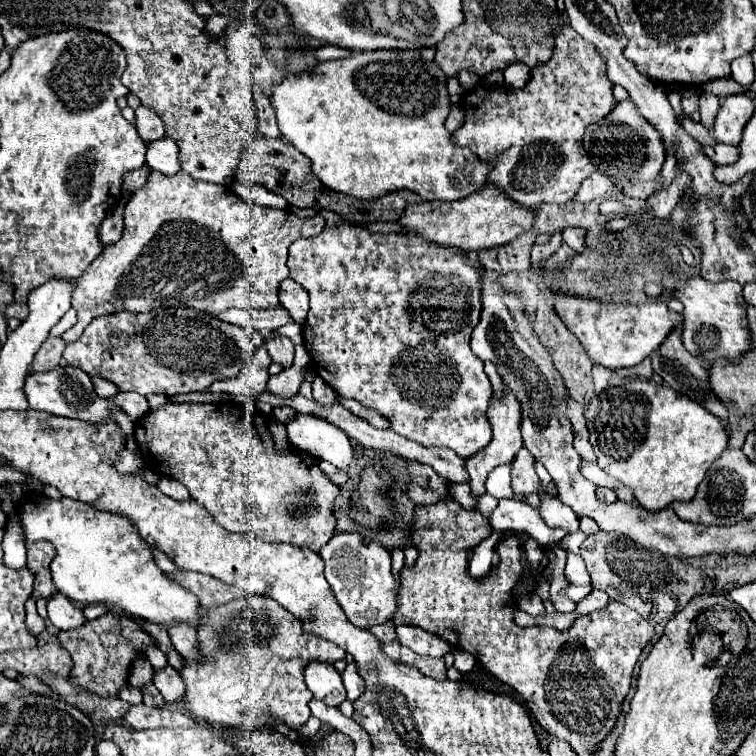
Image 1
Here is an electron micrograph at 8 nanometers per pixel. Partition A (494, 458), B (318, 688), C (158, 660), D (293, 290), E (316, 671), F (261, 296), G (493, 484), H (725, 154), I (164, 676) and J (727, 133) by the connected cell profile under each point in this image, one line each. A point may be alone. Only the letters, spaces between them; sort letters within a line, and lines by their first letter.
A
B E
C
D
F
G
H
I
J

